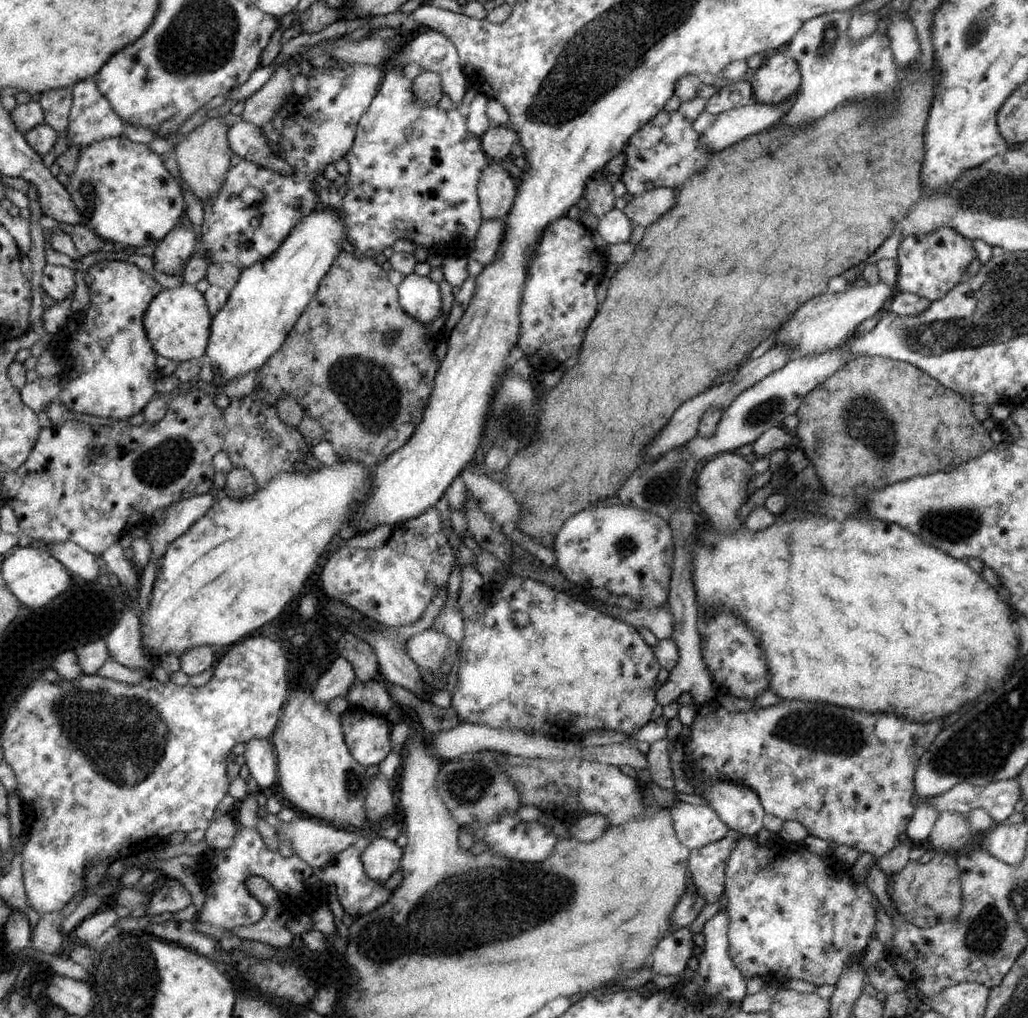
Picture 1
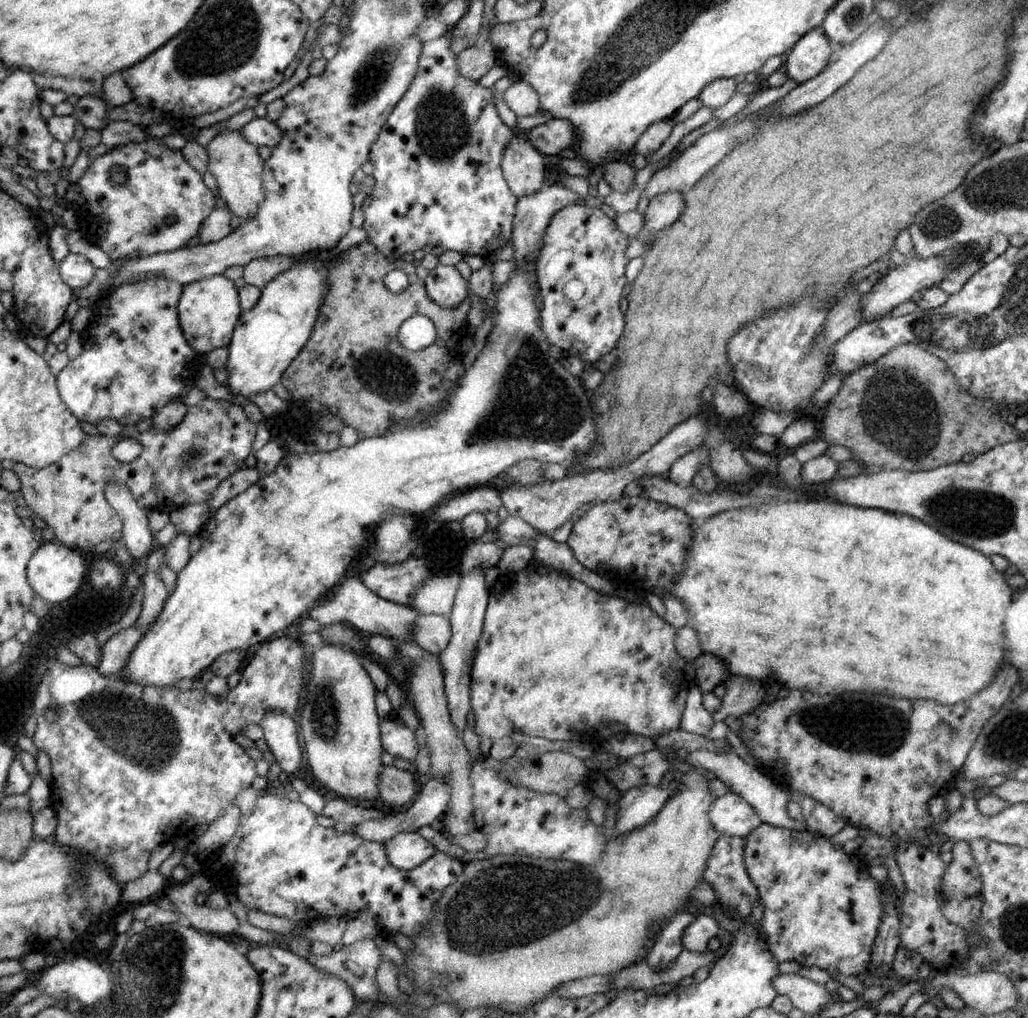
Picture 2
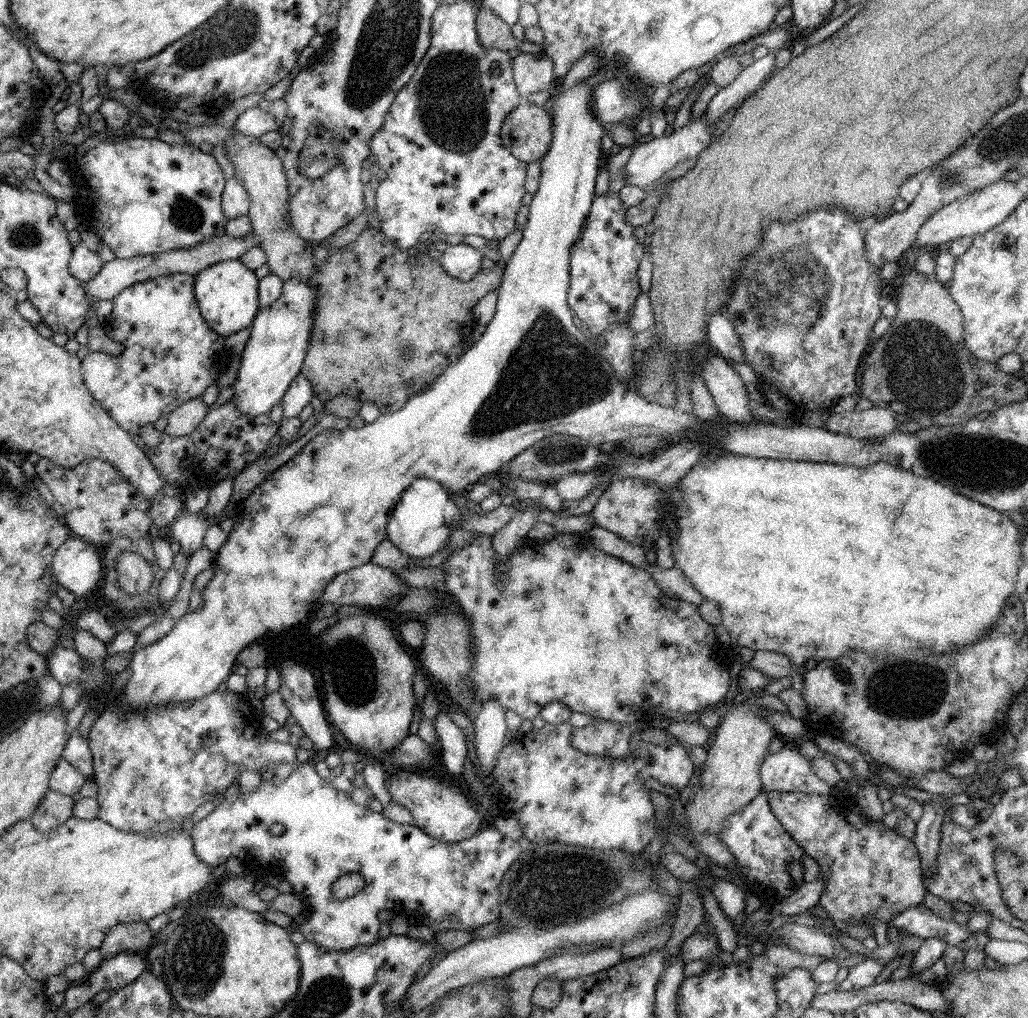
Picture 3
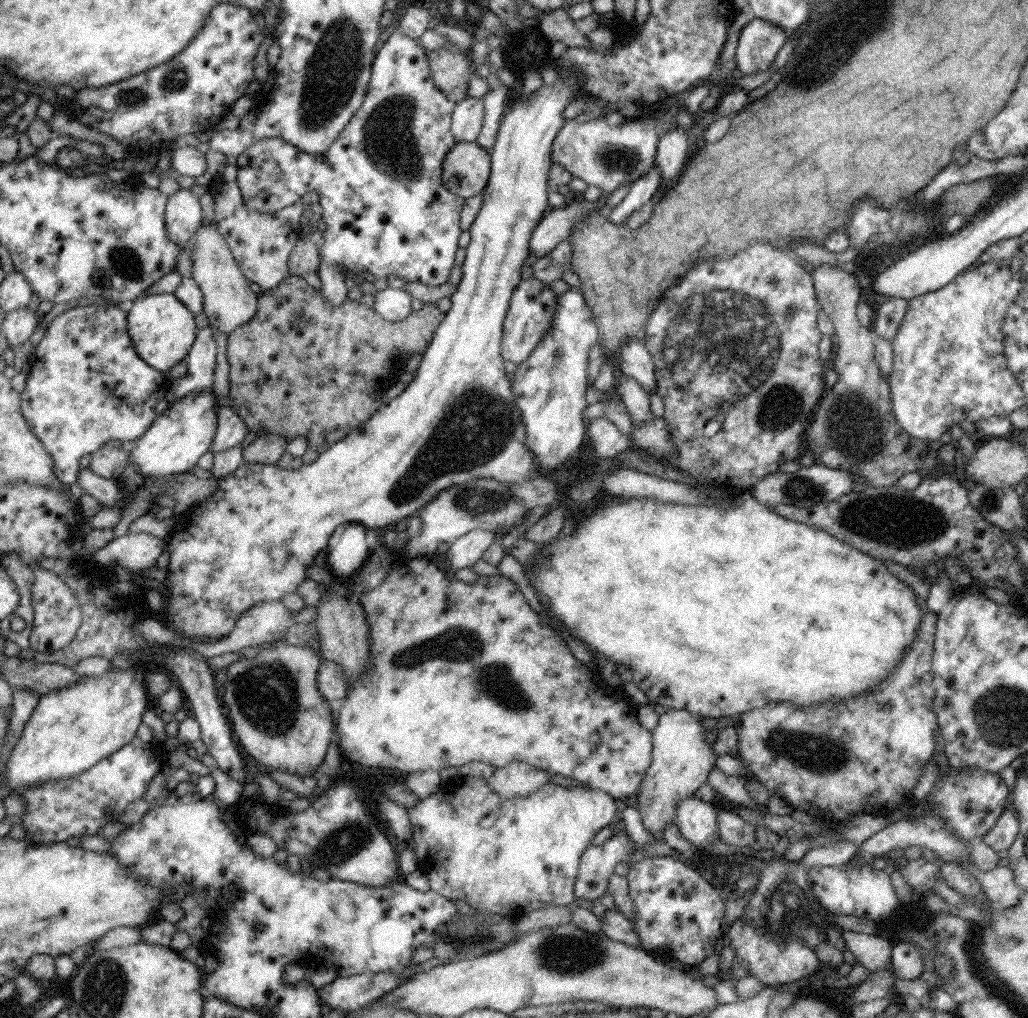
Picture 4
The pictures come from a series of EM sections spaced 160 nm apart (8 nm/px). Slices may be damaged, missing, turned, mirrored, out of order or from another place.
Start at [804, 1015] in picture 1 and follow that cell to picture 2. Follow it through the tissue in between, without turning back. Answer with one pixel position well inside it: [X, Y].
[809, 997]

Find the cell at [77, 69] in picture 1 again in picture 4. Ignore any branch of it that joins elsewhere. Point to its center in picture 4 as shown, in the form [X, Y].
[99, 2]

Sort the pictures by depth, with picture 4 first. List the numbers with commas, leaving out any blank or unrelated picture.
4, 3, 2, 1

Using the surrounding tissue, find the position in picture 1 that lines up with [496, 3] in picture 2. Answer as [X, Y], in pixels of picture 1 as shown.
[467, 11]

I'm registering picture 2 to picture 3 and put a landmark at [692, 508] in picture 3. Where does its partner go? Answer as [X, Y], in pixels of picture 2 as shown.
[662, 541]

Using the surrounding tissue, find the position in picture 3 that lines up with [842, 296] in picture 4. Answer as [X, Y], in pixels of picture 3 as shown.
[903, 233]

